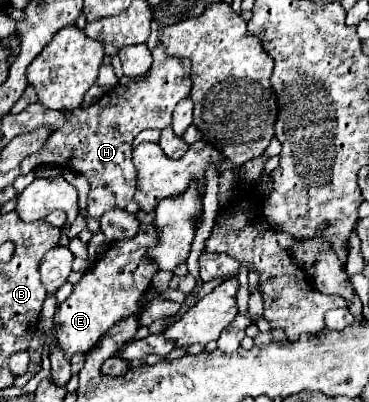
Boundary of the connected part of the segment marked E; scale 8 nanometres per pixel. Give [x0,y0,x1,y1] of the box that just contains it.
[54,224,182,360]

